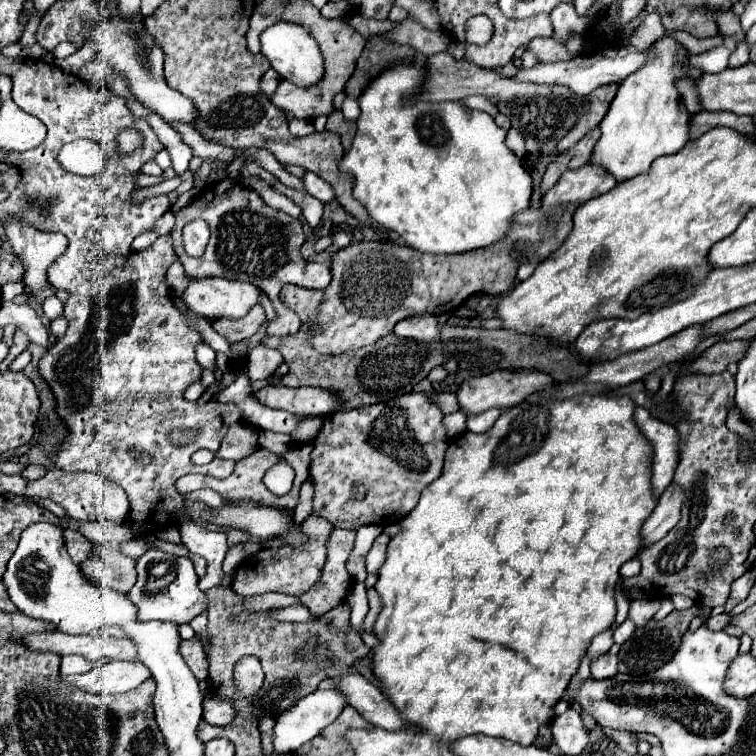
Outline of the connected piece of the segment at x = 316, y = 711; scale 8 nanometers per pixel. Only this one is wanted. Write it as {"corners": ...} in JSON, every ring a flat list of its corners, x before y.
{"corners":[[316,690,308,696,304,696,300,702,296,702,294,706,290,706,290,710,284,710,276,716,276,724,272,730,272,744,276,752,286,752,292,754,296,752,302,744,310,742,316,734,320,734,320,730,324,730,324,726,328,726,332,720,336,720,336,716,340,714,340,710,344,708,344,696,338,690]]}

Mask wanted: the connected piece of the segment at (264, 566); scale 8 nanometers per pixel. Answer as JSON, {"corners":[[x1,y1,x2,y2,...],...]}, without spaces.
{"corners":[[310,514,304,520,304,530,308,536,308,542,300,548,294,546,280,546,280,548,268,548,260,550,254,556,248,556,242,560,242,564,236,570,232,590,240,596,252,596,252,594,264,594,264,592,280,592,286,596,302,596,310,590,312,584,320,580,322,566,326,560,326,540,332,532,332,524,316,514]]}

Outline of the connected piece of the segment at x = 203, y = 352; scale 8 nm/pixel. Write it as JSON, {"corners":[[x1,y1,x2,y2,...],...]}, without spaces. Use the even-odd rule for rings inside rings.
{"corners":[[200,344,196,350,196,356,198,356,198,364,202,368,208,368,212,372,216,370,216,352,208,344]]}

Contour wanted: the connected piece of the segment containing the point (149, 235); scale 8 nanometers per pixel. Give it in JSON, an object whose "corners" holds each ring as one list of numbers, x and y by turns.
{"corners":[[146,231,138,235,132,242,131,248,134,251,142,251,151,246,158,238,158,235,152,231]]}

